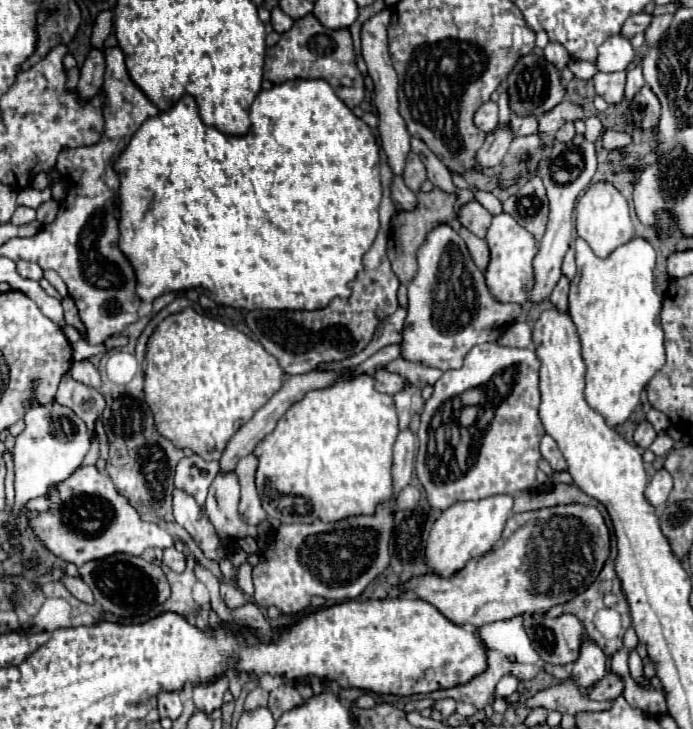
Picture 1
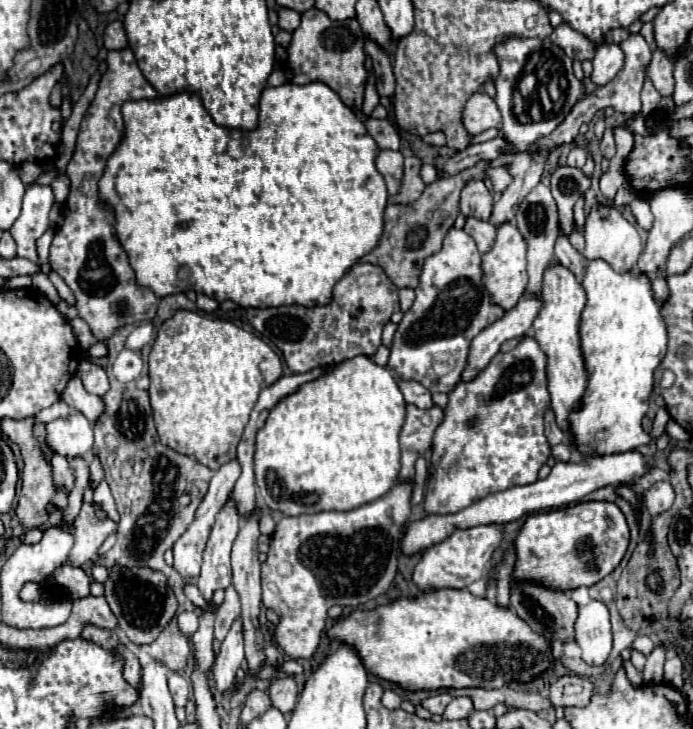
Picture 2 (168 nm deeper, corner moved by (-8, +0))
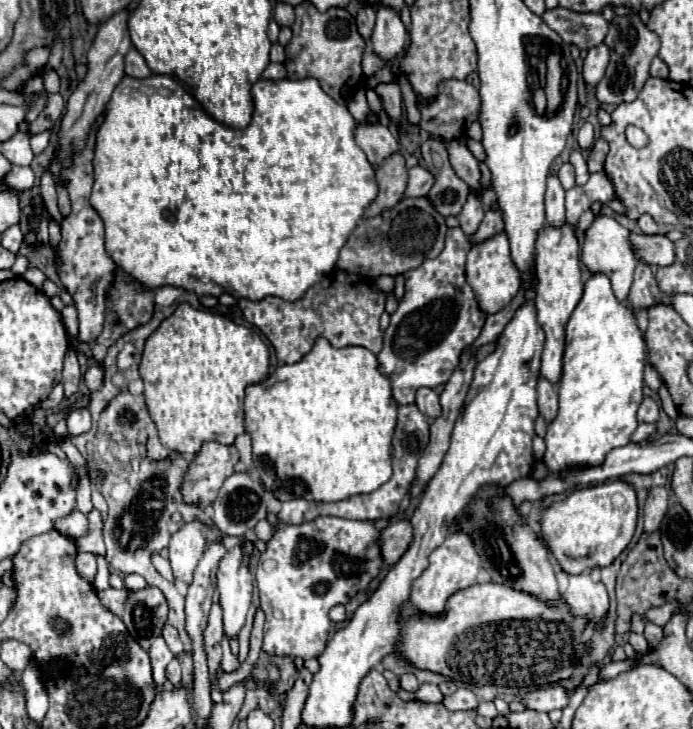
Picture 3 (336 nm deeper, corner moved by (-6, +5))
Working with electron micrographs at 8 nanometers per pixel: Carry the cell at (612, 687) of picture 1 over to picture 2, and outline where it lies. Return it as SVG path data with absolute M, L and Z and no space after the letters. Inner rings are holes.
M562 676L550 686L550 700L554 706L588 706L594 696L594 684L580 676Z

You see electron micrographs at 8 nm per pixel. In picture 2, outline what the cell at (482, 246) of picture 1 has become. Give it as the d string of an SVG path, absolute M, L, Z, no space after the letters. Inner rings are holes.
M466 218L464 230L476 240L476 246L478 246L480 254L486 254L492 248L494 238L496 238L496 228L490 222L482 222L482 220L476 220L476 218Z

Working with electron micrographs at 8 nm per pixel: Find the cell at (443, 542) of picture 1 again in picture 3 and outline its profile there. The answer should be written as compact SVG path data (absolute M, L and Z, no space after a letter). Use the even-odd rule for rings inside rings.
M456 531L456 533L448 535L446 541L438 549L432 551L428 569L414 581L412 605L422 615L432 615L432 617L440 615L444 611L444 605L446 605L448 597L452 597L460 589L466 589L466 587L476 583L478 571L480 571L480 557L474 551L472 539L462 531Z

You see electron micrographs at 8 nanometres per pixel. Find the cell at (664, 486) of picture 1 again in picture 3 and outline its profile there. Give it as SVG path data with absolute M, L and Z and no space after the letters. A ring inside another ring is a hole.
M654 487L644 505L644 533L654 533L660 527L668 509L668 491L664 487Z

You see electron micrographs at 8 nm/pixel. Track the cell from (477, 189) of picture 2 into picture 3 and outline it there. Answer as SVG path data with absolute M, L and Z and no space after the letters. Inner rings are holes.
M456 139L444 141L446 151L450 155L450 163L456 171L456 175L470 187L480 191L480 169L478 169L478 159L470 153L470 149L466 145L462 145Z

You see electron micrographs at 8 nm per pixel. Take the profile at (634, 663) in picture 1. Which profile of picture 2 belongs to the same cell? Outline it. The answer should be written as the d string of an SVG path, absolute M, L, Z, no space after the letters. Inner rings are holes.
M636 636L634 644L632 644L632 650L638 650L638 652L644 654L644 656L650 656L654 648L656 648L656 646L654 646L654 642L652 642L648 636Z

